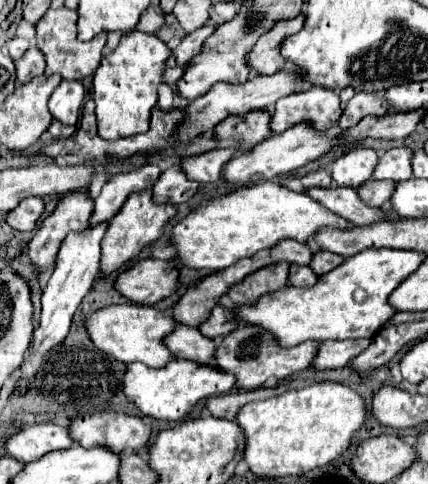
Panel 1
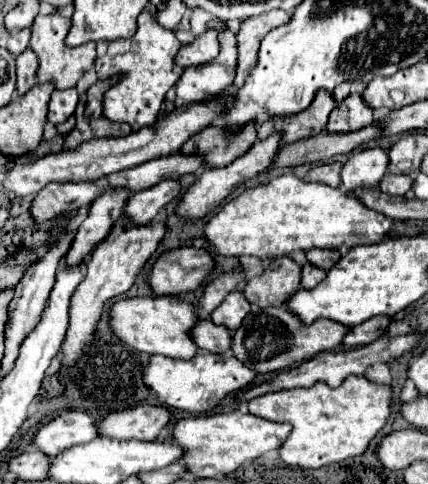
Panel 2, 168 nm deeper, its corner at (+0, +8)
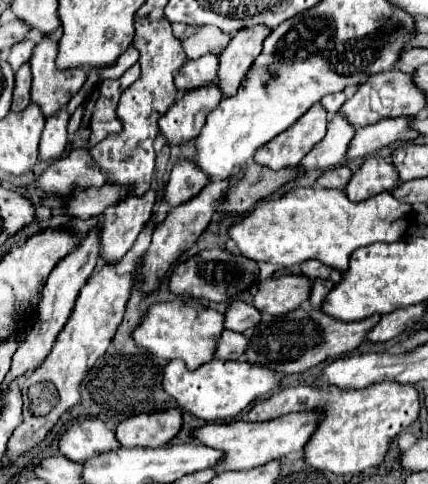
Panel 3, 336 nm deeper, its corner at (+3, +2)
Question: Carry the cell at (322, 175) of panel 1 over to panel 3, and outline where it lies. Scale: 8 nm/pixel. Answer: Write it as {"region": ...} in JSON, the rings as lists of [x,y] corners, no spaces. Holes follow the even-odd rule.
{"region":[[[336,166],[336,168],[324,172],[318,178],[318,186],[324,186],[324,188],[346,188],[350,178],[352,178],[352,170],[348,166]]]}

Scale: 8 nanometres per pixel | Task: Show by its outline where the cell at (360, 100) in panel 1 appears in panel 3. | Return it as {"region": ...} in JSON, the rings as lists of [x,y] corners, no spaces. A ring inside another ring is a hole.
{"region":[[[336,114],[328,122],[328,132],[320,144],[316,144],[312,152],[304,156],[304,162],[300,162],[302,174],[308,174],[310,170],[330,170],[340,164],[346,156],[352,136],[354,128],[340,114]]]}

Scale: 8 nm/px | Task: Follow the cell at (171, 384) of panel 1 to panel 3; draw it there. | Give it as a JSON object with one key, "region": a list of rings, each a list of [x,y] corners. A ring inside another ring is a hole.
{"region":[[[172,360],[164,368],[164,390],[176,398],[178,406],[182,410],[192,412],[196,418],[202,418],[206,422],[218,422],[238,416],[248,404],[254,400],[268,396],[280,386],[280,378],[276,372],[266,370],[266,366],[256,366],[250,362],[222,362],[212,360],[198,370],[190,372],[184,362]]]}

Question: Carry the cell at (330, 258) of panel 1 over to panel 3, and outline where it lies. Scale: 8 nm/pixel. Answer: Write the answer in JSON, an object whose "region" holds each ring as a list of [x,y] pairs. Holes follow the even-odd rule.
{"region":[[[316,260],[302,262],[302,264],[300,264],[300,270],[302,270],[302,274],[304,274],[304,276],[308,276],[310,280],[324,278],[324,280],[332,280],[334,284],[342,280],[342,274],[340,274],[340,272],[336,272],[336,270],[334,270],[334,268],[330,268],[330,266],[324,266],[324,264],[316,262]]]}

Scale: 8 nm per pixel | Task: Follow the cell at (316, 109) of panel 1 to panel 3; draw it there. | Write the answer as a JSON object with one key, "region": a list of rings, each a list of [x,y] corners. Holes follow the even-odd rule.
{"region":[[[312,106],[312,110],[308,110],[300,122],[296,122],[296,126],[290,126],[284,130],[284,134],[280,134],[280,138],[274,138],[268,142],[268,146],[260,148],[254,160],[270,170],[298,166],[300,160],[324,138],[326,122],[328,118],[324,106]]]}

